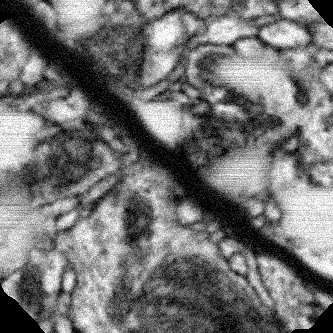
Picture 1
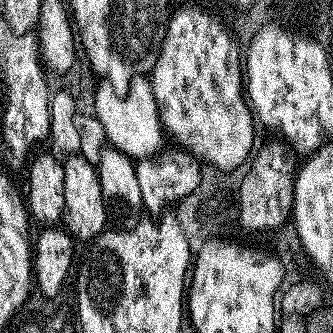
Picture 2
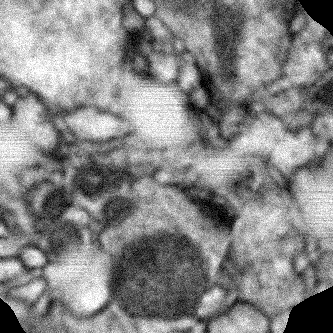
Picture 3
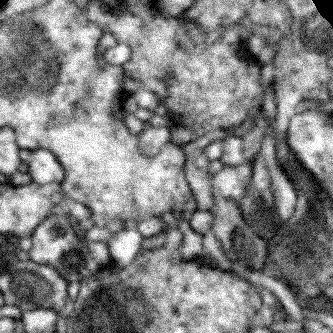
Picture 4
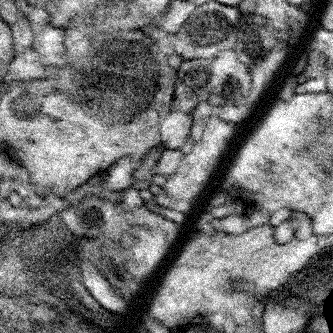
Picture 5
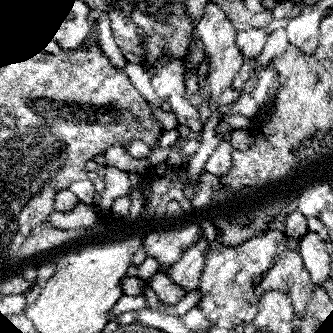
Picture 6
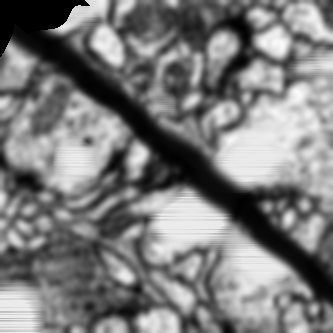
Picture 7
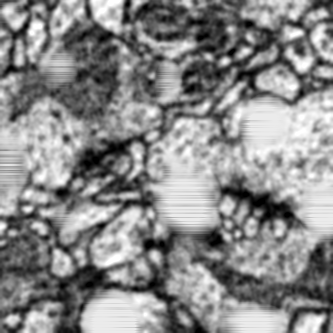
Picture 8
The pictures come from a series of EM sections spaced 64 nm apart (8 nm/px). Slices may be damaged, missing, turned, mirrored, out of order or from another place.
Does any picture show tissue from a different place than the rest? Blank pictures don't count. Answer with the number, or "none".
2

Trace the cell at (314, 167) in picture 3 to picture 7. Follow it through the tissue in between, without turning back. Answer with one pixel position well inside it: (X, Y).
(120, 270)

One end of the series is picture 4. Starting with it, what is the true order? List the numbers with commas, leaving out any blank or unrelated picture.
4, 5, 7, 8, 3, 6, 1

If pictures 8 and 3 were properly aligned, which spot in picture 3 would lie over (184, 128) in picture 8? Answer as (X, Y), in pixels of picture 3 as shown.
(139, 160)

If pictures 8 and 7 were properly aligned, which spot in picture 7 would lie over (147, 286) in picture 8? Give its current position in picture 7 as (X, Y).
(192, 285)

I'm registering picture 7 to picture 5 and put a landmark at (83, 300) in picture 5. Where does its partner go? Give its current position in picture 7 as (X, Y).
(116, 292)

